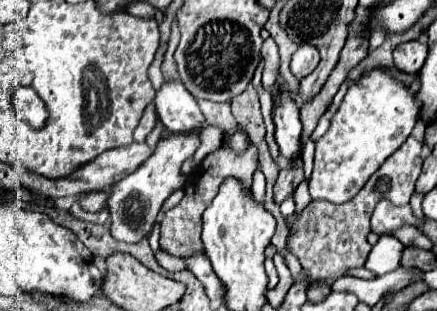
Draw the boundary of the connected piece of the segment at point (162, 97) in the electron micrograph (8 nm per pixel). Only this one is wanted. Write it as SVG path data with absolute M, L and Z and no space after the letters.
M181 80L165 82L161 86L155 94L155 108L163 126L173 134L191 134L205 126L197 100L185 90Z

